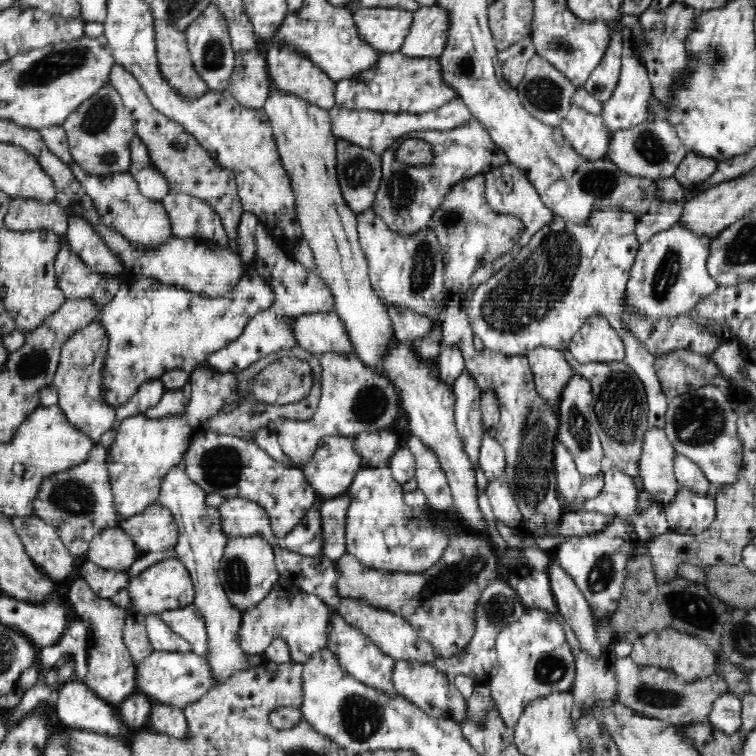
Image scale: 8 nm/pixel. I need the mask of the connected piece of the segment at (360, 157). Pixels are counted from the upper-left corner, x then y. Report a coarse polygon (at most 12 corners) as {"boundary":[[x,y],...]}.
{"boundary":[[336,139],[337,179],[356,214],[371,209],[381,155]]}

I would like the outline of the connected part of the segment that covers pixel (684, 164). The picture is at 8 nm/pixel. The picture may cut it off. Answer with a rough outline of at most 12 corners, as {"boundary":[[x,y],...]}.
{"boundary":[[689,152],[673,175],[684,189],[709,179],[718,160]]}

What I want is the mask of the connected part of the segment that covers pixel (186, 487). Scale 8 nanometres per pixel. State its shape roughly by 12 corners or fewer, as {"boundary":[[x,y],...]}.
{"boundary":[[183,466],[158,502],[179,530],[174,550],[205,620],[210,679],[251,670],[243,611],[219,579],[228,538],[217,508]]}

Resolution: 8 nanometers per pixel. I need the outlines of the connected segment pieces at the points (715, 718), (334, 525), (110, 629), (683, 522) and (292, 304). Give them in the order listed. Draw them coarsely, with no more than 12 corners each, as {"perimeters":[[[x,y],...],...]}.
{"perimeters":[[[718,696],[709,722],[728,736],[741,730],[741,698]],[[350,496],[320,502],[321,556],[347,552],[345,518]],[[85,580],[66,592],[88,623],[84,683],[118,706],[138,692],[122,637],[129,611]],[[680,486],[663,509],[685,536],[715,519],[716,489],[698,495]],[[258,223],[253,267],[274,304],[227,348],[208,356],[237,374],[296,346],[296,316],[334,311],[317,272],[280,248]]]}

